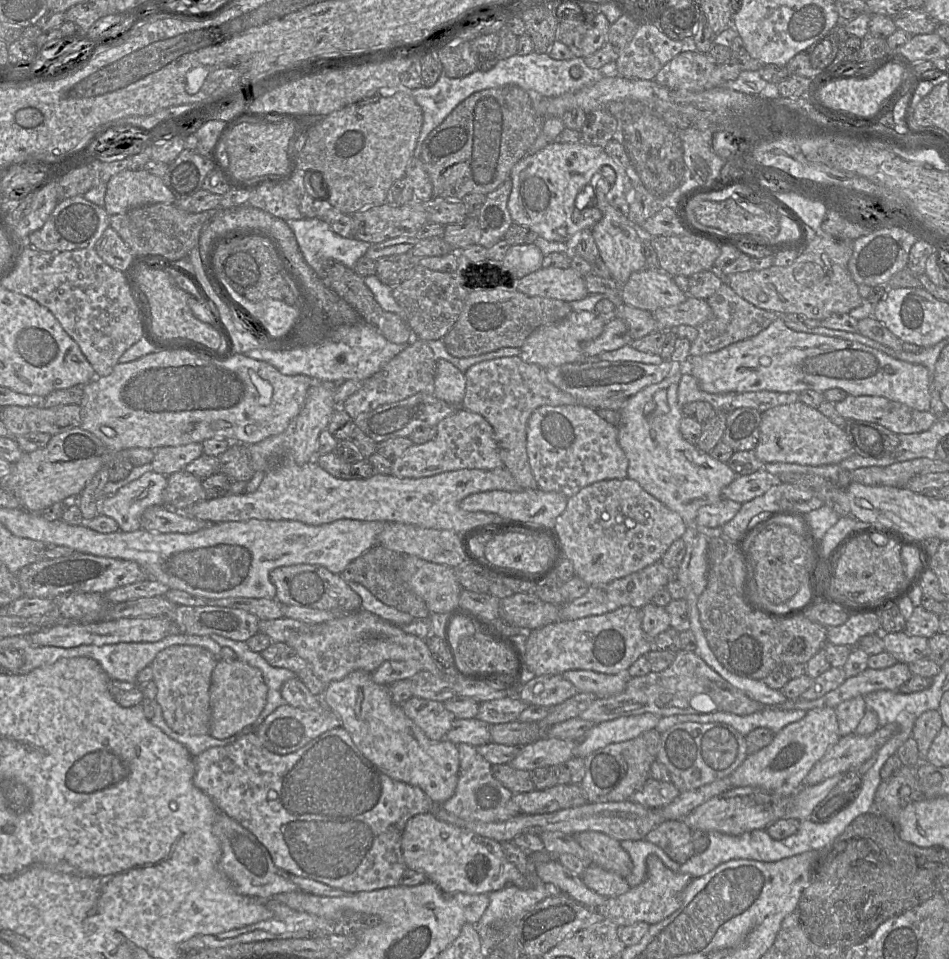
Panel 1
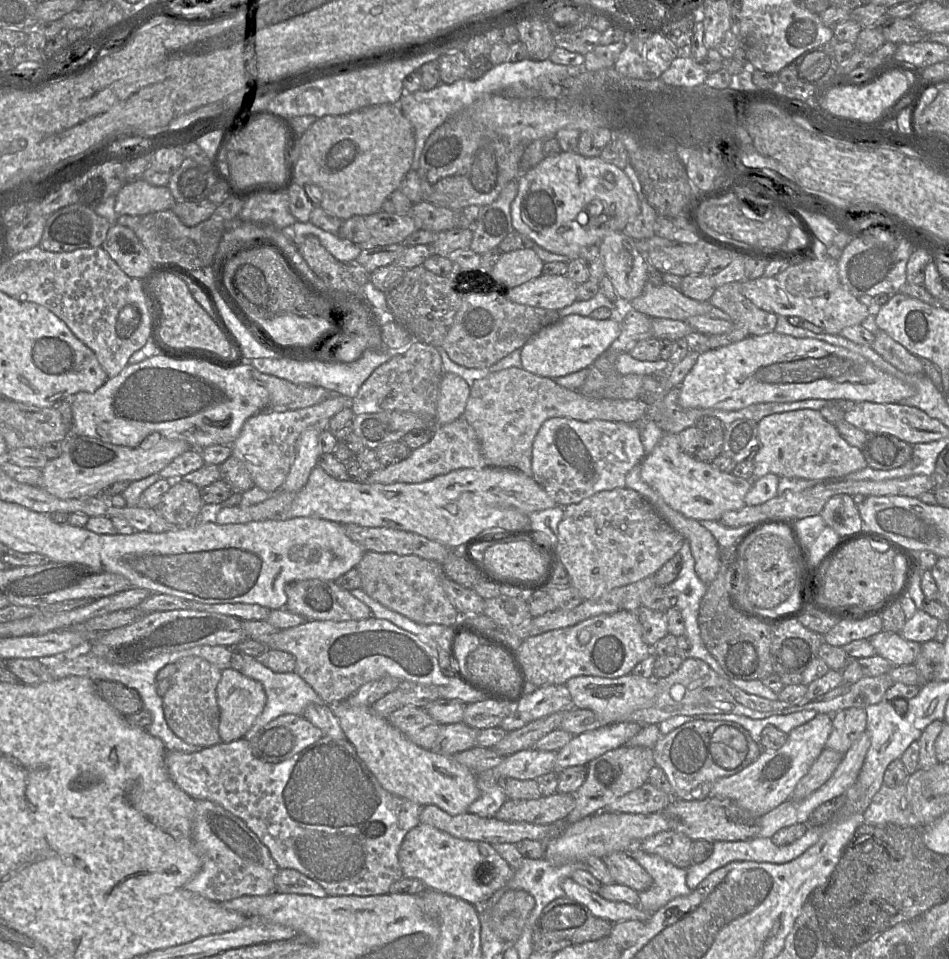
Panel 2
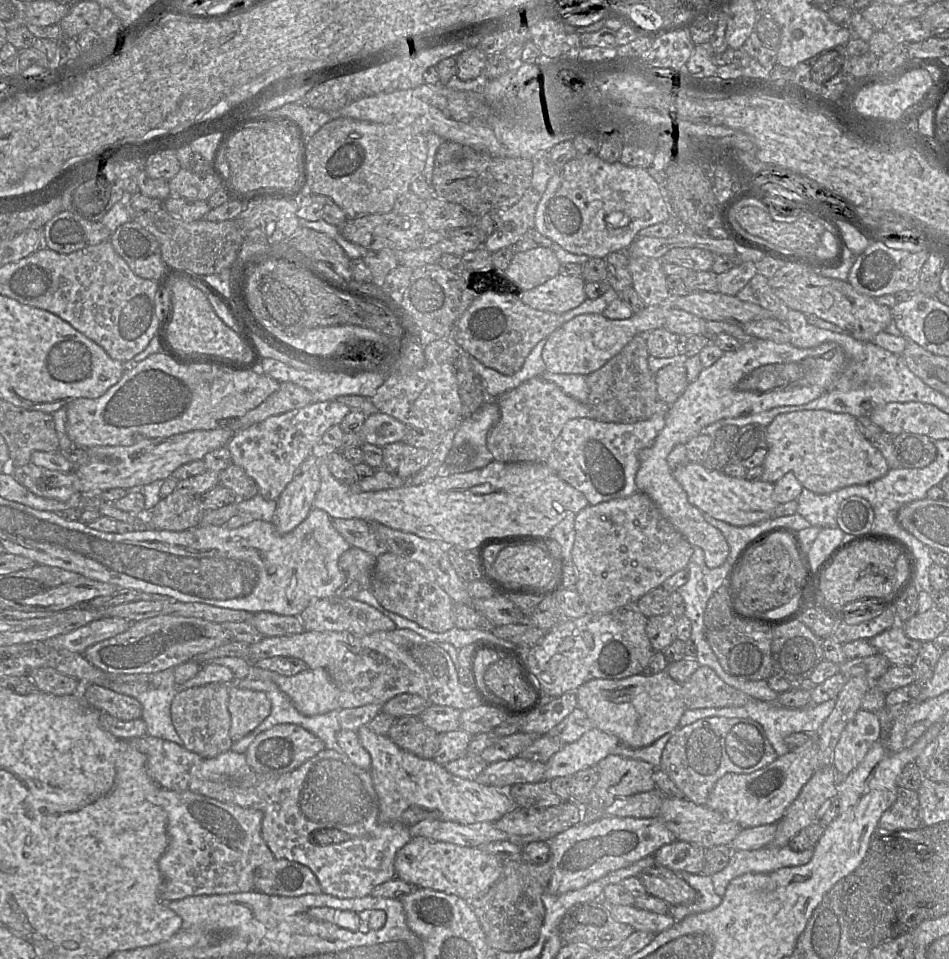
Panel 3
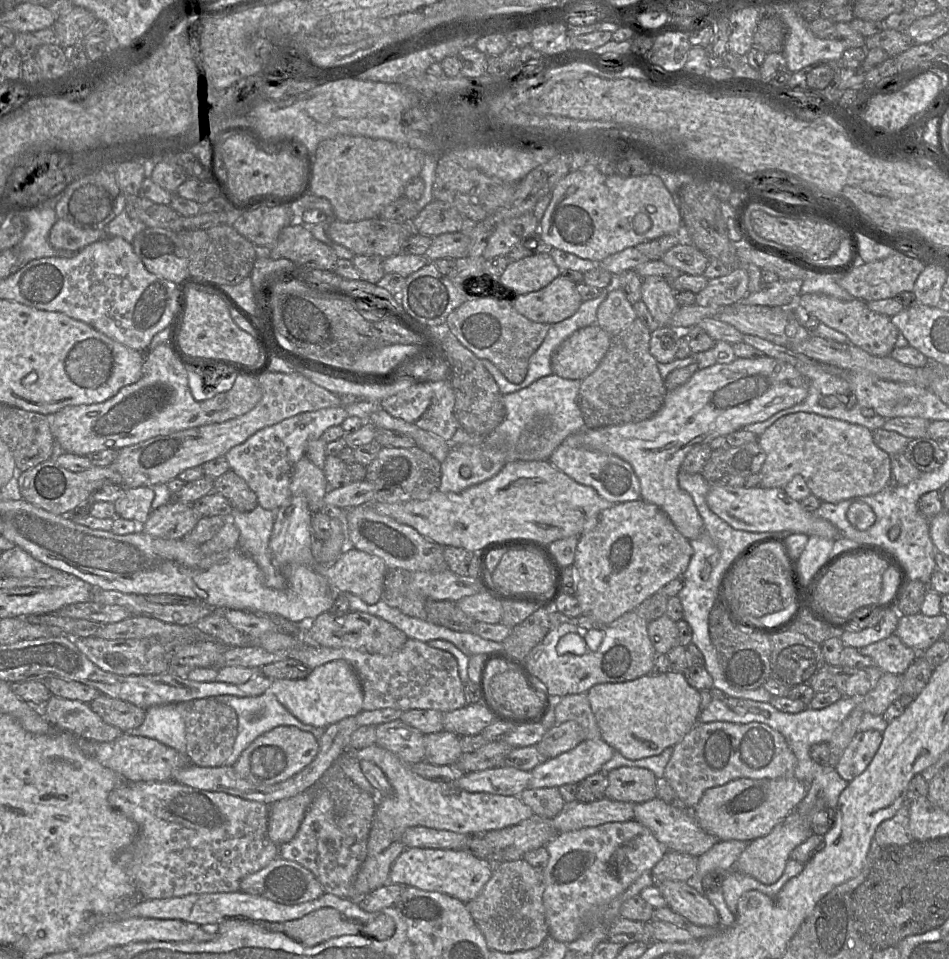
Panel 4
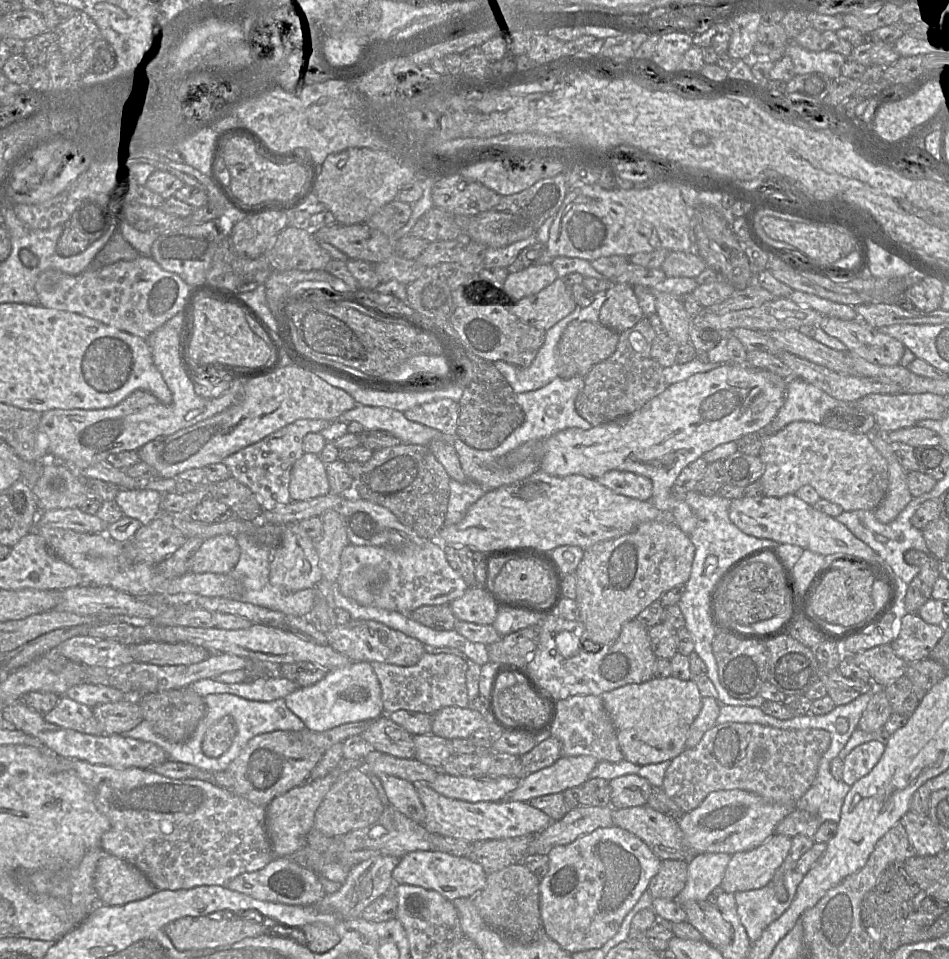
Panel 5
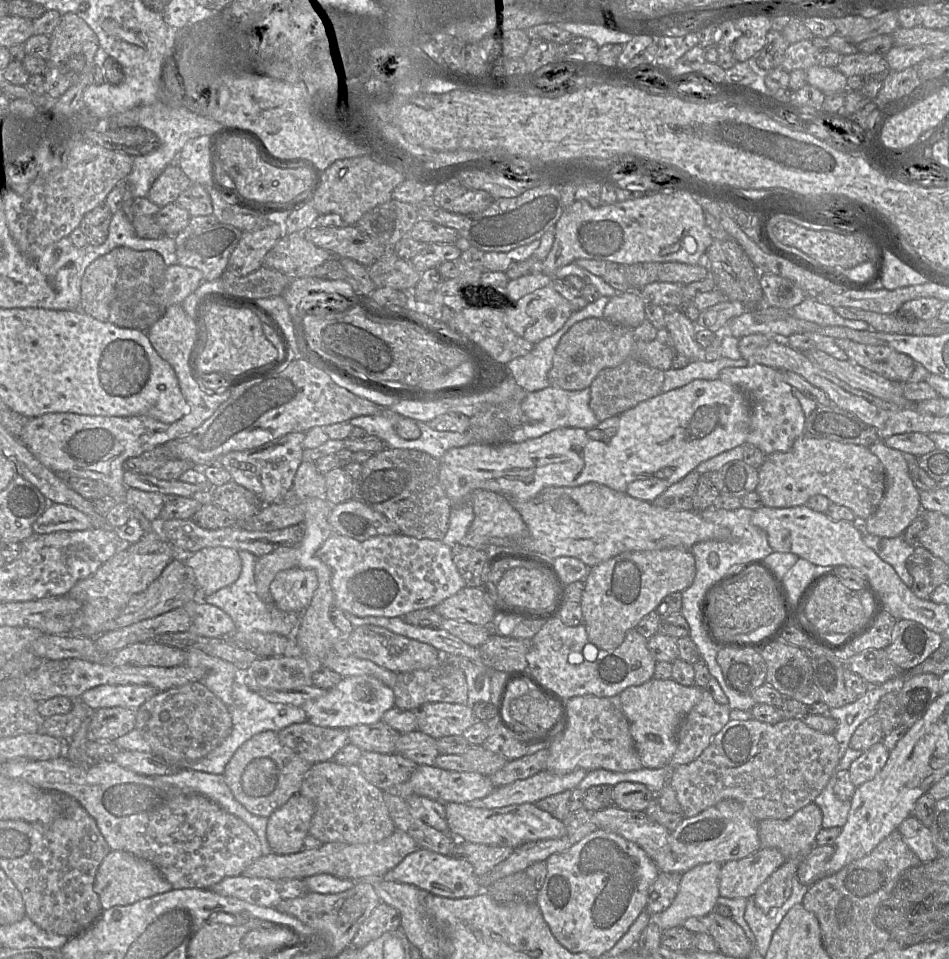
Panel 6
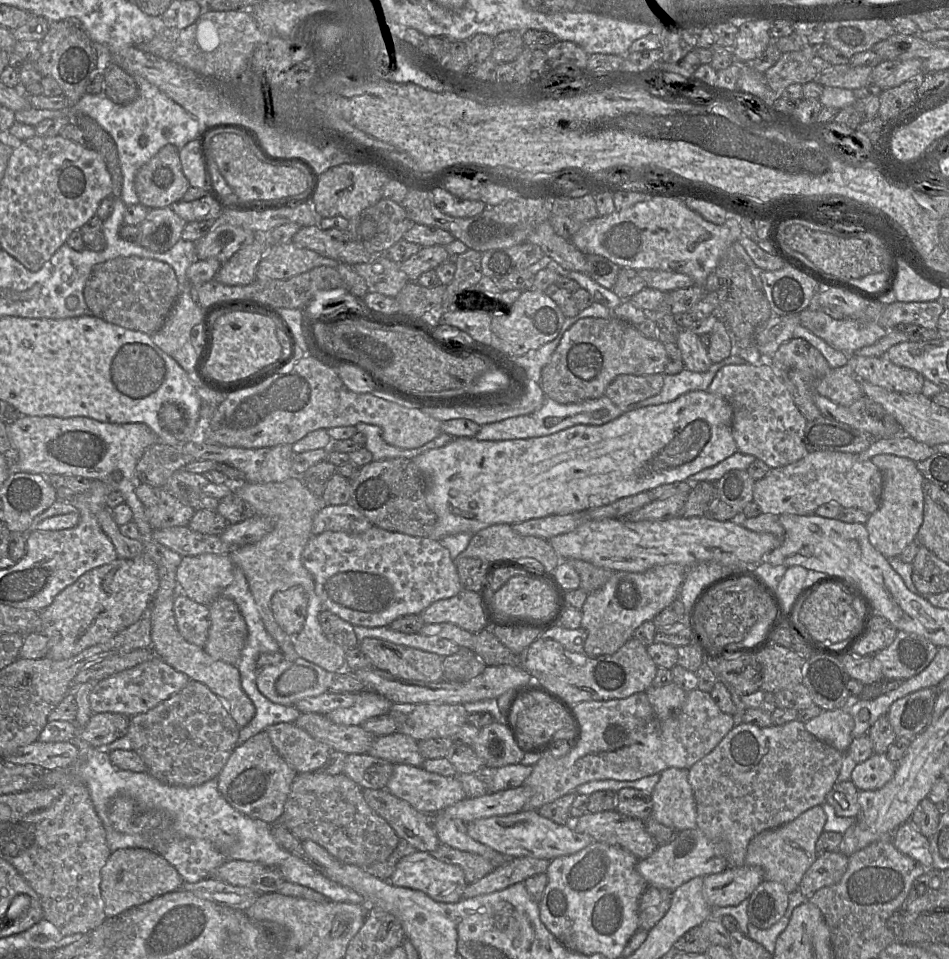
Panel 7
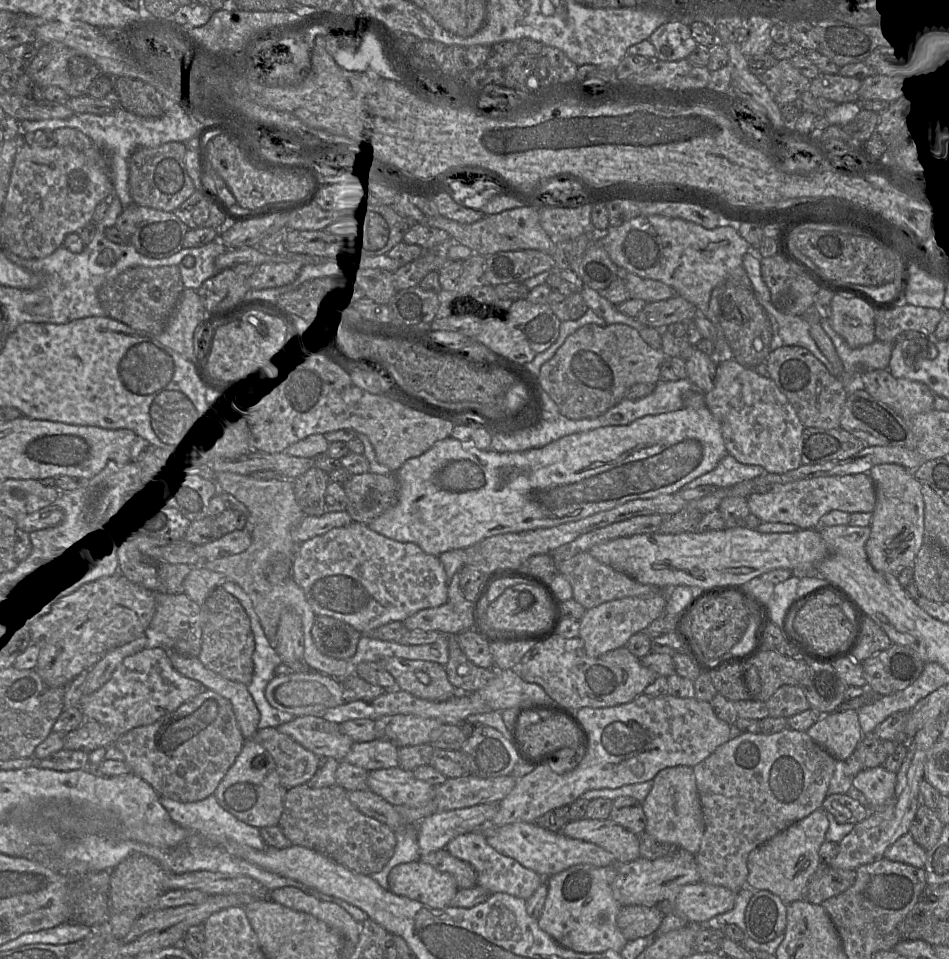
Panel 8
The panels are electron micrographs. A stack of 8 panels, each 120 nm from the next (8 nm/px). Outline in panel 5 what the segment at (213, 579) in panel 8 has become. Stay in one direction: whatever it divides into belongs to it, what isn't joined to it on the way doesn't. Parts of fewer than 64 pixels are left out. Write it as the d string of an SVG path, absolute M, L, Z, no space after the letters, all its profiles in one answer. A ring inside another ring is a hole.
M222 534L203 541L195 553L191 571L195 573L230 573L240 558L236 537Z

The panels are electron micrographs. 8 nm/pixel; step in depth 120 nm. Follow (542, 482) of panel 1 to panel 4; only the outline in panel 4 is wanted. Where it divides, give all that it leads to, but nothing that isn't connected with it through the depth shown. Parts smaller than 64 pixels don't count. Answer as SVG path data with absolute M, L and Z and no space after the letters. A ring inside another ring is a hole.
M562 442L549 461L579 484L592 487L603 499L612 504L641 499L640 482L632 466L618 456L590 448L571 447Z

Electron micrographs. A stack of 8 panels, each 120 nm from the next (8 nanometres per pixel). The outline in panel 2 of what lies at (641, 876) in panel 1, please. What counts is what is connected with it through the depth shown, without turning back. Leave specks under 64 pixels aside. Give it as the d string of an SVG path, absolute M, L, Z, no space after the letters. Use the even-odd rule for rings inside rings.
M633 848L630 855L652 877L651 887L639 892L639 904L643 910L654 913L677 897L687 896L692 890L686 883L687 871L664 860L660 856Z

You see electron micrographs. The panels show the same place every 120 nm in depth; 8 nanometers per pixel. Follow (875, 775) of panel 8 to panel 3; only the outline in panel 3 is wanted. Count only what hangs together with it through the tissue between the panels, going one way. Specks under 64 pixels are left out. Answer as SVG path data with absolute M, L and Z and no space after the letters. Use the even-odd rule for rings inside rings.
M860 709L841 733L834 749L833 767L849 775L863 761L869 748L883 738L882 721L874 712Z

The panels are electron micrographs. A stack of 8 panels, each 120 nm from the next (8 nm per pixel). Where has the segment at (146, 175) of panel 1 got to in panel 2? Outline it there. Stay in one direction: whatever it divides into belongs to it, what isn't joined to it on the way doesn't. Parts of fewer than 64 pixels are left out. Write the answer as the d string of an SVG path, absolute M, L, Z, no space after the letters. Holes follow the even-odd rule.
M143 179L127 182L116 194L118 215L146 215L171 210L176 201L167 186L153 186Z

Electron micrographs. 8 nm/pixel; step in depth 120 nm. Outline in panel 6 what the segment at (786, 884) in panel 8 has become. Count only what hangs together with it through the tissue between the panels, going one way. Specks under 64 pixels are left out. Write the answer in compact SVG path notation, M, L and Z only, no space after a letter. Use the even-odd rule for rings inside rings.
M809 803L788 819L768 818L758 822L758 835L762 848L778 849L786 860L805 858L816 845L816 835L822 827L822 812L817 804Z

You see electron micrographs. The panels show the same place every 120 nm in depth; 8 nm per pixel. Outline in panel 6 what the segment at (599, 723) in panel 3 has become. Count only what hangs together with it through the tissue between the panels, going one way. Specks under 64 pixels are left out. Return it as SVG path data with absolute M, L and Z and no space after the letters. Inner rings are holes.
M673 678L655 679L639 686L630 686L620 694L635 749L644 768L655 769L667 766L677 749L677 731L683 718L700 701L702 691L697 685L684 686Z

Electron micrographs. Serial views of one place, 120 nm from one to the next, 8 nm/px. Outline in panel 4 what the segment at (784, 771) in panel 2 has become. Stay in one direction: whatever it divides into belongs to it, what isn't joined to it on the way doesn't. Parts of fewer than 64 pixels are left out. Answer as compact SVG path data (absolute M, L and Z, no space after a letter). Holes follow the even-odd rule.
M739 778L707 789L691 809L698 825L719 841L753 841L766 836L805 798L809 785L791 778Z

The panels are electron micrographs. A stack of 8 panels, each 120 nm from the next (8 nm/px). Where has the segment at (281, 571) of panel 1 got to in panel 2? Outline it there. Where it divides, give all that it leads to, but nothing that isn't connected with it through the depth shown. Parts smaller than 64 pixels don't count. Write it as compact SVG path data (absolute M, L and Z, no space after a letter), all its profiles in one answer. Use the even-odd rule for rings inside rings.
M321 579L297 580L285 585L286 608L308 620L350 621L362 620L373 616L371 609L354 597L350 591L342 589L334 581Z

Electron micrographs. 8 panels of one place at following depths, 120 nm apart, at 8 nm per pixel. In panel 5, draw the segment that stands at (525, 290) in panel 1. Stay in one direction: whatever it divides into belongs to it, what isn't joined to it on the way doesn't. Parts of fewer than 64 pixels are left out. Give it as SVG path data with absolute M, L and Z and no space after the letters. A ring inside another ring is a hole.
M558 277L541 291L509 305L510 311L523 323L547 331L578 307L569 286Z

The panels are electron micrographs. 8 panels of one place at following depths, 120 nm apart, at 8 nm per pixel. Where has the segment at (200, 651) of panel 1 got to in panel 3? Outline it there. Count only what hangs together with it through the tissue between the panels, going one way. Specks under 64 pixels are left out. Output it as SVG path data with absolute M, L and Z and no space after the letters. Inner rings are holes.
M210 683L176 694L171 704L171 719L185 749L204 758L213 758L232 750L234 742L230 736L229 685Z

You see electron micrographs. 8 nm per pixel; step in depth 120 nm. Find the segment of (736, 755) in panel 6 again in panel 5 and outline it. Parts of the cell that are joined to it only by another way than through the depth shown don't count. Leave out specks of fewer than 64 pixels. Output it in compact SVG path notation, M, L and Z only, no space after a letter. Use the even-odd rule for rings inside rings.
M739 722L717 723L704 733L700 742L695 747L691 749L684 749L682 753L680 753L677 757L671 760L671 763L665 772L662 788L666 792L667 796L672 801L674 801L685 813L690 812L693 809L697 808L709 793L718 790L741 789L753 792L770 802L797 803L813 784L817 776L820 760L823 754L830 747L830 744L831 744L831 734L824 729L808 728L800 730L785 730L771 726L764 726L758 723L739 723Z

